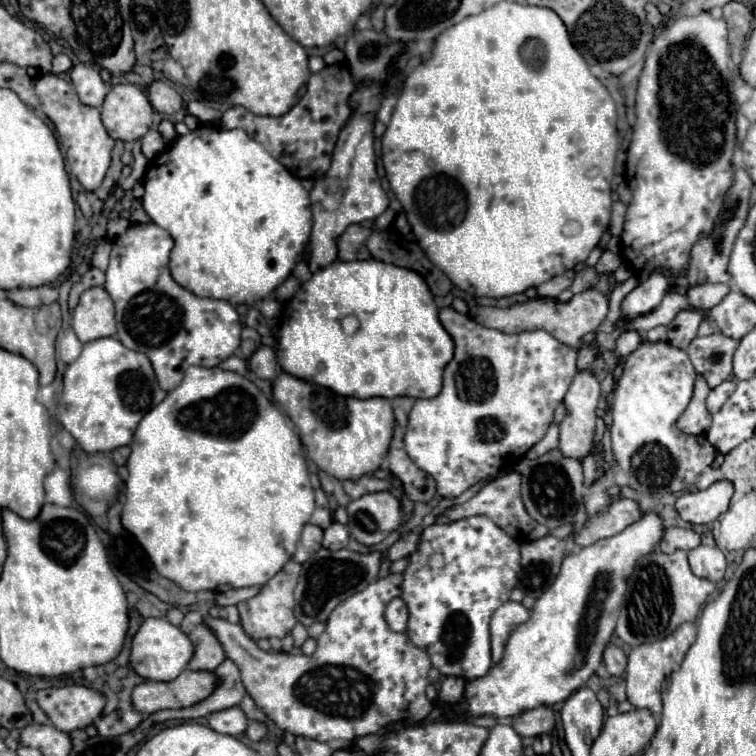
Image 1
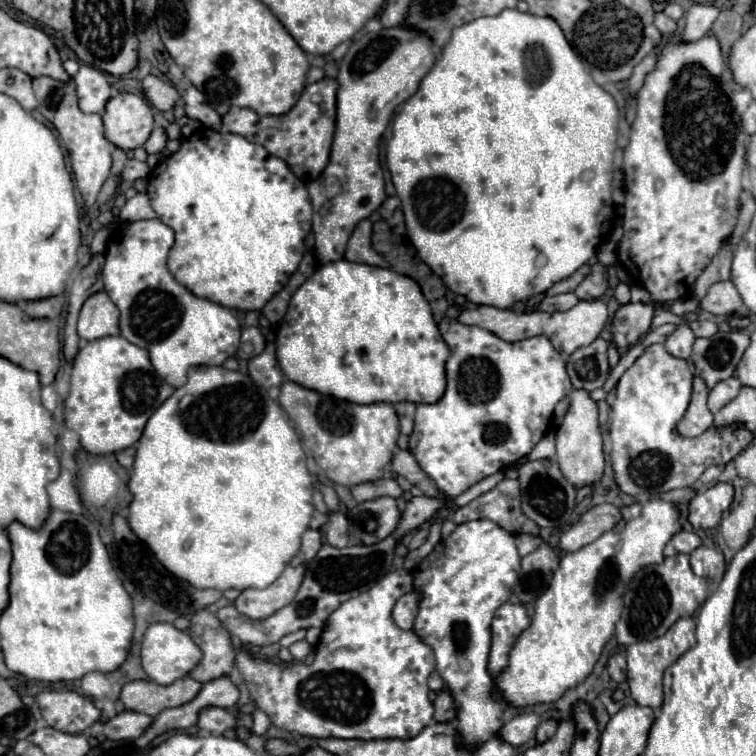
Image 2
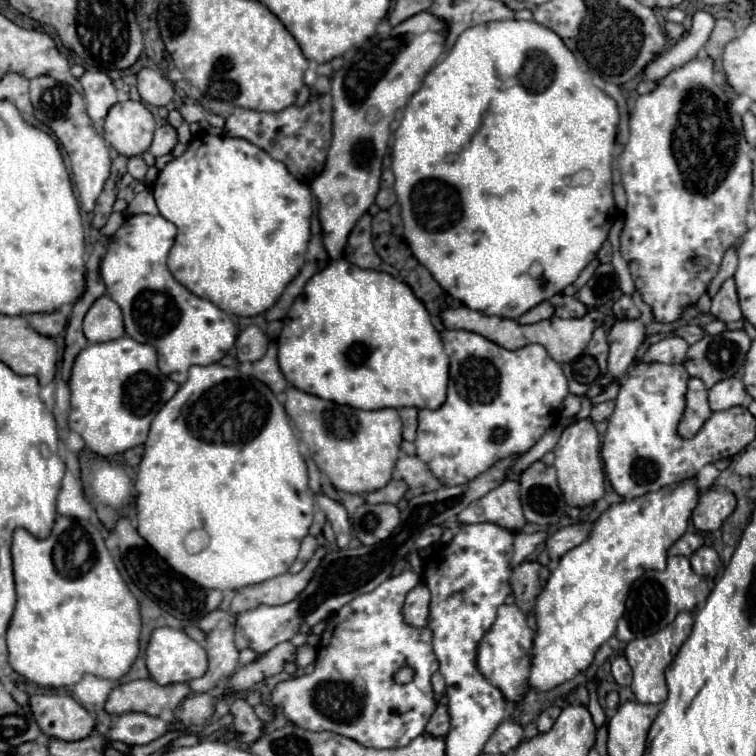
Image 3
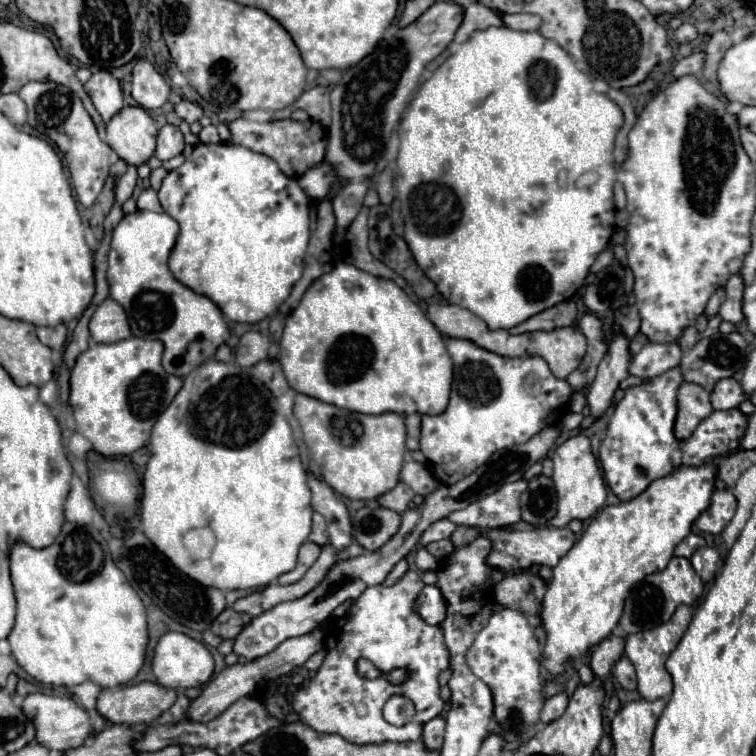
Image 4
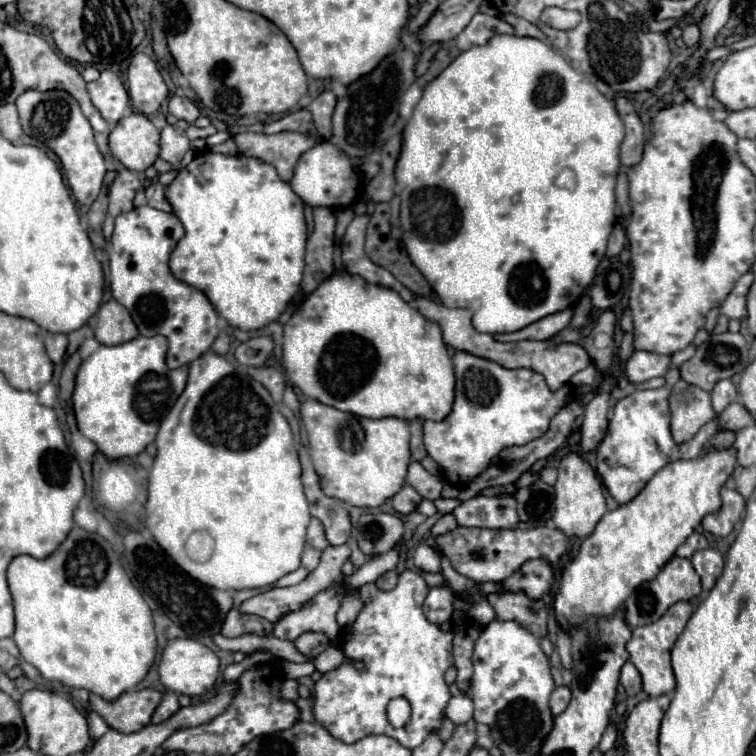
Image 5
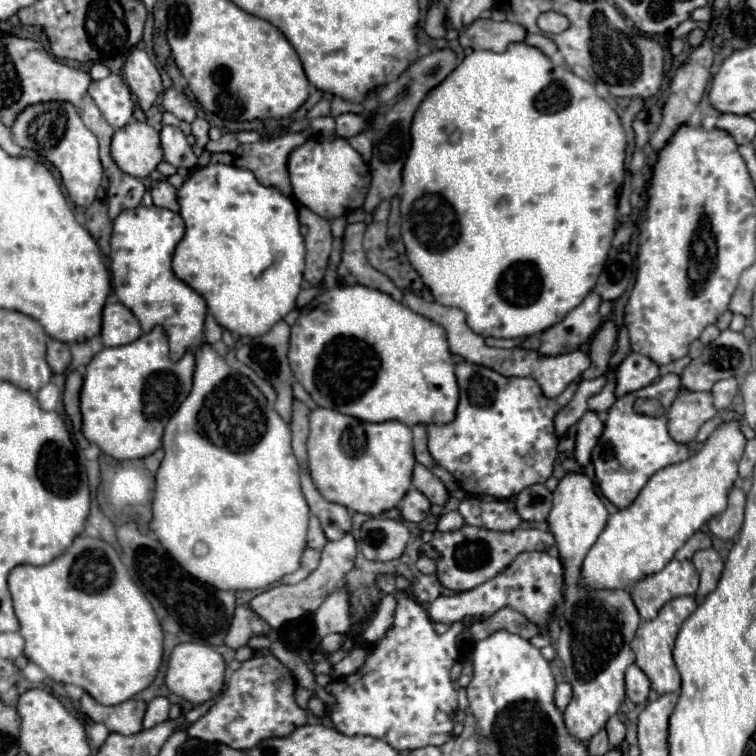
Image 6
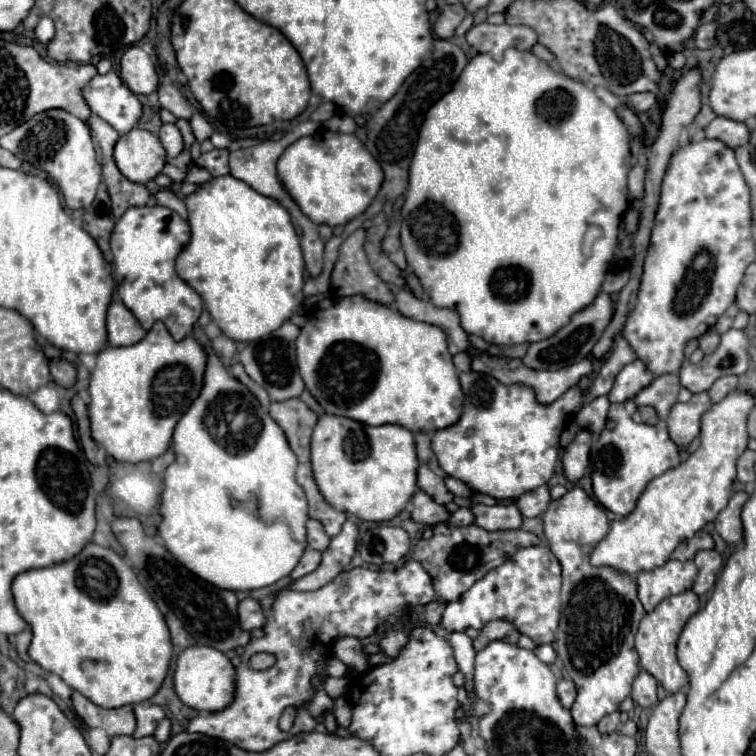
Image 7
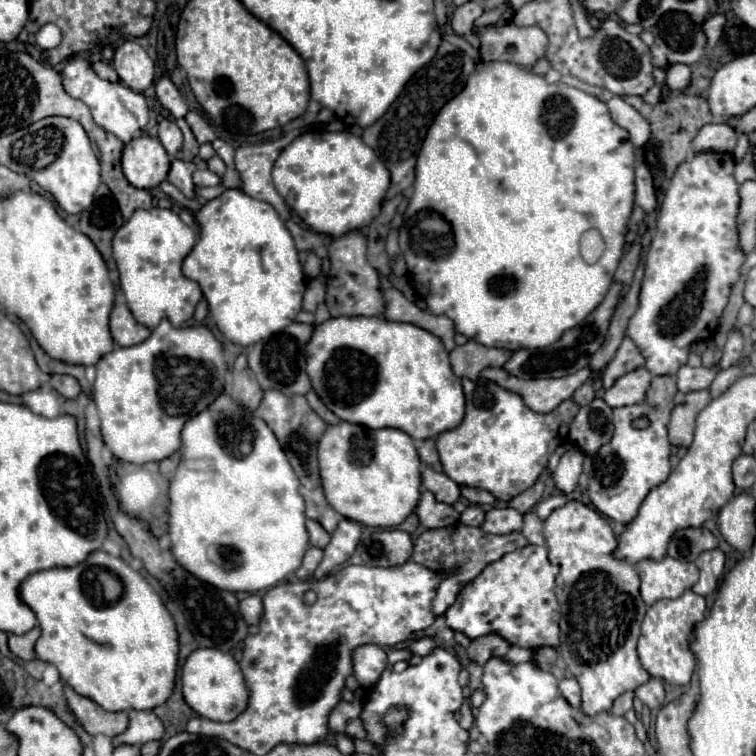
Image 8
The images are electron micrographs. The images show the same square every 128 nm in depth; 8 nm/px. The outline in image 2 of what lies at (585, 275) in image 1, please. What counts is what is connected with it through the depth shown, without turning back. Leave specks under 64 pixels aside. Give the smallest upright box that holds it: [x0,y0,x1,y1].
[576,264,608,300]

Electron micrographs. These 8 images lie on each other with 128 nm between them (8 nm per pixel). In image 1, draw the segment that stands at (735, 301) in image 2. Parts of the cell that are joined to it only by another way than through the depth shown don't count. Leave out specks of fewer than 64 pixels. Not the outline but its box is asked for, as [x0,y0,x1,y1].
[688,284,730,310]

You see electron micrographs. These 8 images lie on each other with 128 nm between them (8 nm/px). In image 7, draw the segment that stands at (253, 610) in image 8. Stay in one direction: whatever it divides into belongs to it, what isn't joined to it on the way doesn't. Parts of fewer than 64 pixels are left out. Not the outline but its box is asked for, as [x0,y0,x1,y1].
[238,598,266,632]

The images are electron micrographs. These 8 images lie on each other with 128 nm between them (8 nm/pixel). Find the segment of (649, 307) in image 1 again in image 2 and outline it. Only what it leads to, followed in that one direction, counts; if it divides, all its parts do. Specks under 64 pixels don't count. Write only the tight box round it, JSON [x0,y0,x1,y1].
[610,304,654,356]

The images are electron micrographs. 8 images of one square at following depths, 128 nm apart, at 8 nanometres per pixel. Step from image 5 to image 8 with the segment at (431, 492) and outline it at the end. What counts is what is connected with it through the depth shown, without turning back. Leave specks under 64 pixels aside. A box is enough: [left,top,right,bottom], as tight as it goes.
[422,468,460,504]

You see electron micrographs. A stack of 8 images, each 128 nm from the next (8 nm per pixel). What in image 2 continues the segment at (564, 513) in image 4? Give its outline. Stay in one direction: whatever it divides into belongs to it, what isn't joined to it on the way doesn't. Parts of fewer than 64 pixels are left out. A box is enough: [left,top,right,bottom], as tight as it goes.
[556,390,604,488]

